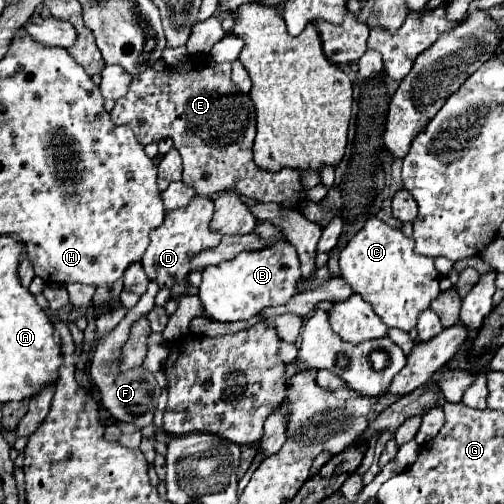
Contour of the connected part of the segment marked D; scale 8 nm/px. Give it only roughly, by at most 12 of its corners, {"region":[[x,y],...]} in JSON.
{"region":[[194,197],[150,233],[142,267],[160,287],[220,243],[212,201]]}

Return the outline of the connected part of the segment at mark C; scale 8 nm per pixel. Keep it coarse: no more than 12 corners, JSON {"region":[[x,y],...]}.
{"region":[[380,219],[340,251],[340,275],[412,331],[438,297],[432,257]]}

